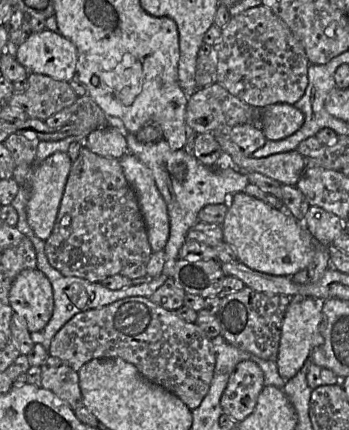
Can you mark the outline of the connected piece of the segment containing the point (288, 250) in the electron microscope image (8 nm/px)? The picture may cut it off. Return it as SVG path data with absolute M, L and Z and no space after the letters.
M238 192L228 200L228 211L223 223L223 240L236 253L237 261L249 268L274 276L291 277L306 269L315 254L315 243L306 238L299 222L285 211Z

